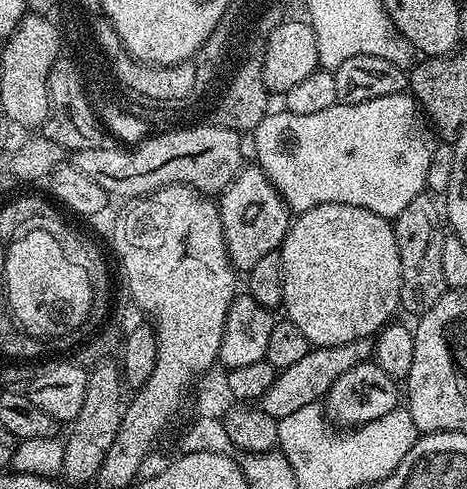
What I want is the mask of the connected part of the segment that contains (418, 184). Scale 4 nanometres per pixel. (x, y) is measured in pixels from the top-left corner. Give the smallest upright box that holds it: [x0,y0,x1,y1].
[252,93,436,220]

